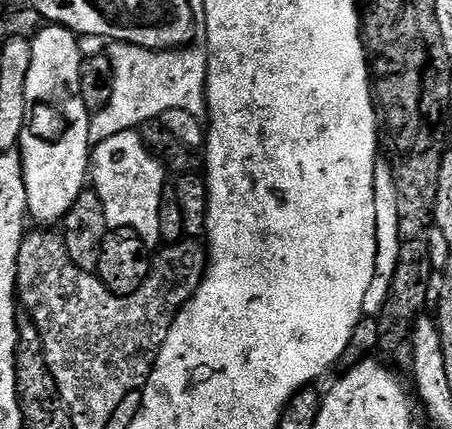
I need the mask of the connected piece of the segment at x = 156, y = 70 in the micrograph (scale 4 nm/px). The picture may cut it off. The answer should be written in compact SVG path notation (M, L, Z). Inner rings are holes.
M125 41L109 44L106 56L114 67L114 95L110 103L100 113L91 114L90 139L95 143L110 139L110 135L130 133L163 118L165 111L190 111L190 115L204 119L208 116L208 59L203 48L185 47L183 49L143 49Z

